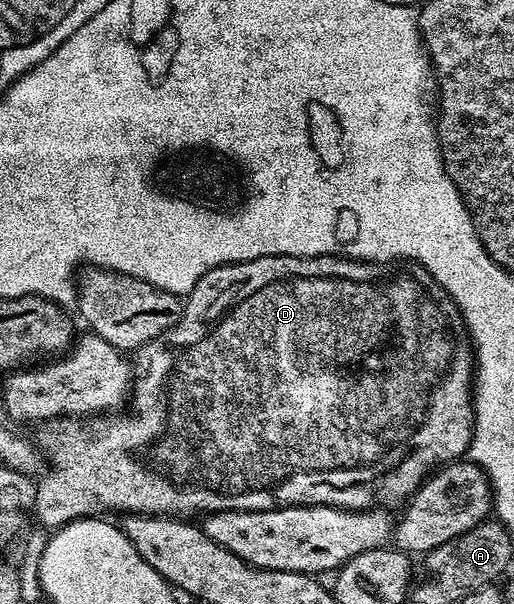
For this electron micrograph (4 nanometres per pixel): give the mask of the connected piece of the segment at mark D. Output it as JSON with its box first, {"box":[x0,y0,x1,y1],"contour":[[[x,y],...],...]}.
{"box":[34,256,474,530],"contour":[[[267,256],[267,257],[266,257],[266,258],[254,258],[254,259],[253,259],[253,260],[244,260],[244,261],[243,261],[243,262],[242,262],[242,263],[241,263],[241,264],[224,264],[224,265],[223,265],[223,266],[222,266],[222,267],[220,267],[220,268],[215,268],[215,269],[214,269],[214,270],[210,270],[210,271],[209,271],[209,272],[208,272],[208,273],[207,273],[207,274],[206,274],[206,275],[204,275],[204,276],[203,276],[203,278],[202,278],[202,279],[200,279],[200,281],[198,281],[198,283],[197,283],[197,284],[195,284],[195,285],[194,285],[194,286],[193,286],[193,287],[192,287],[192,289],[190,289],[190,291],[189,291],[189,292],[188,292],[188,293],[187,293],[187,296],[186,296],[186,299],[185,299],[185,300],[184,300],[184,301],[183,301],[183,305],[184,305],[184,313],[183,313],[183,314],[182,314],[182,318],[181,318],[181,319],[180,319],[180,321],[179,321],[179,322],[178,322],[178,323],[176,323],[176,325],[175,325],[175,326],[173,326],[173,327],[172,327],[172,328],[171,328],[171,329],[170,329],[170,330],[166,330],[166,331],[165,331],[165,332],[164,332],[164,333],[163,333],[163,334],[161,334],[161,336],[159,336],[159,337],[158,337],[158,338],[154,338],[154,339],[153,339],[153,340],[151,340],[151,341],[150,341],[150,342],[146,342],[146,343],[145,343],[145,344],[143,344],[143,345],[142,345],[142,347],[141,347],[141,348],[137,348],[137,349],[135,349],[135,352],[134,352],[134,355],[133,355],[133,356],[136,356],[136,357],[134,357],[134,358],[133,358],[133,357],[131,357],[131,360],[130,360],[130,363],[131,363],[131,365],[132,365],[132,367],[133,367],[133,369],[134,369],[134,383],[133,383],[133,386],[132,386],[132,391],[131,391],[131,393],[130,393],[130,408],[131,408],[131,404],[132,404],[132,412],[128,412],[128,411],[129,411],[129,410],[124,410],[124,411],[121,411],[121,412],[120,412],[120,413],[119,413],[119,414],[108,414],[108,415],[105,415],[105,416],[104,416],[104,417],[103,417],[103,418],[100,418],[100,419],[97,419],[97,420],[96,420],[96,421],[95,421],[95,422],[92,422],[92,423],[96,423],[96,422],[97,422],[97,424],[92,424],[92,425],[90,425],[90,426],[89,426],[89,428],[88,428],[88,429],[86,429],[86,428],[79,428],[79,426],[78,426],[78,425],[76,425],[76,424],[79,424],[79,423],[77,423],[77,421],[76,421],[76,420],[75,420],[75,419],[72,419],[72,418],[68,418],[68,419],[64,419],[64,418],[57,418],[57,419],[55,419],[55,420],[45,420],[45,421],[43,421],[43,423],[41,423],[41,424],[40,424],[40,425],[39,425],[39,427],[37,427],[37,428],[40,428],[40,429],[38,429],[38,430],[37,430],[37,432],[36,432],[36,436],[37,436],[37,437],[36,437],[36,436],[35,436],[35,439],[36,439],[36,440],[37,440],[37,441],[38,441],[38,448],[39,448],[39,451],[40,451],[40,452],[41,452],[41,453],[42,453],[42,456],[43,456],[43,459],[44,459],[44,456],[45,456],[45,458],[46,458],[46,459],[48,459],[48,464],[49,464],[49,466],[50,466],[50,467],[52,467],[52,469],[50,469],[50,470],[49,470],[49,472],[48,472],[48,473],[46,473],[46,474],[45,474],[45,476],[44,476],[44,477],[42,477],[42,476],[43,476],[43,475],[41,475],[41,476],[40,476],[40,477],[39,477],[39,479],[37,479],[37,480],[36,480],[36,503],[35,503],[35,505],[34,505],[34,513],[35,513],[35,512],[36,512],[36,520],[37,520],[37,522],[38,522],[38,523],[36,523],[36,524],[37,524],[37,525],[39,525],[39,527],[40,527],[40,528],[41,528],[41,529],[44,529],[44,530],[55,530],[55,529],[58,529],[58,528],[60,528],[60,527],[62,527],[62,526],[63,526],[63,524],[68,524],[68,523],[70,523],[70,522],[71,522],[71,521],[72,521],[72,520],[82,520],[82,519],[85,519],[85,518],[96,518],[96,517],[99,517],[99,516],[100,516],[100,515],[101,515],[101,514],[112,514],[112,513],[108,513],[108,512],[120,512],[120,513],[119,513],[119,514],[143,514],[143,515],[145,515],[145,516],[154,516],[154,515],[157,515],[157,516],[167,516],[167,517],[172,517],[172,518],[176,518],[176,517],[179,517],[179,516],[180,516],[180,515],[181,515],[181,514],[188,514],[188,513],[184,513],[184,512],[200,512],[200,513],[199,513],[199,514],[211,514],[211,513],[214,513],[214,512],[261,512],[261,511],[262,511],[262,510],[274,510],[274,509],[275,509],[275,508],[290,508],[290,507],[292,507],[292,505],[294,505],[294,504],[329,504],[329,506],[330,506],[330,507],[331,507],[331,508],[347,508],[347,509],[349,509],[349,510],[368,510],[368,509],[371,509],[371,508],[372,508],[372,507],[373,507],[373,505],[375,505],[375,504],[372,504],[372,503],[374,503],[374,502],[375,502],[375,500],[376,500],[376,499],[380,499],[380,500],[385,500],[385,502],[386,502],[386,503],[388,503],[388,504],[396,504],[396,503],[398,503],[398,502],[399,502],[399,500],[401,500],[401,502],[404,502],[404,501],[407,501],[407,500],[408,500],[408,499],[409,499],[409,497],[411,497],[411,495],[412,495],[412,493],[413,493],[413,492],[415,492],[415,491],[416,491],[416,489],[417,489],[417,488],[419,488],[419,487],[420,487],[420,485],[421,485],[421,484],[423,484],[423,483],[424,483],[424,481],[425,481],[425,479],[426,479],[426,477],[427,477],[427,476],[428,476],[428,475],[429,475],[429,473],[431,473],[431,472],[432,472],[432,471],[433,471],[433,470],[436,470],[436,469],[439,469],[439,468],[440,468],[440,467],[441,467],[441,466],[443,466],[443,465],[445,465],[445,464],[447,464],[447,463],[449,463],[449,462],[456,462],[456,461],[459,461],[459,460],[460,460],[460,459],[461,459],[461,457],[463,457],[463,456],[464,456],[464,455],[465,455],[465,453],[467,453],[467,450],[468,450],[468,447],[469,447],[469,446],[470,446],[470,442],[471,442],[471,441],[472,441],[472,398],[473,398],[473,395],[474,395],[474,349],[473,349],[473,347],[472,347],[472,345],[471,345],[471,343],[470,343],[470,337],[469,337],[469,335],[468,335],[468,329],[467,329],[467,328],[465,328],[465,326],[464,326],[464,319],[462,319],[462,317],[460,317],[460,310],[459,310],[459,308],[457,308],[457,307],[456,307],[456,304],[455,304],[455,302],[454,302],[454,301],[453,301],[453,300],[451,300],[451,299],[450,299],[450,298],[449,298],[449,296],[448,296],[448,292],[447,292],[447,291],[446,291],[446,289],[445,289],[445,288],[443,288],[443,286],[441,286],[441,285],[440,285],[440,284],[439,284],[439,283],[438,283],[438,282],[437,282],[437,281],[436,281],[436,279],[435,279],[435,278],[433,278],[433,276],[431,276],[431,275],[430,275],[430,274],[429,274],[429,272],[428,272],[428,271],[427,271],[427,270],[425,270],[425,269],[424,269],[424,267],[422,267],[422,266],[421,266],[421,264],[418,264],[418,263],[415,263],[415,262],[389,262],[389,263],[386,263],[386,264],[373,264],[373,263],[371,263],[371,262],[369,262],[369,261],[367,261],[367,260],[365,260],[365,259],[363,259],[363,258],[349,258],[349,257],[346,257],[346,256]]]}

